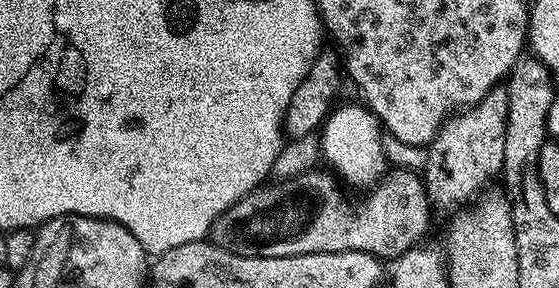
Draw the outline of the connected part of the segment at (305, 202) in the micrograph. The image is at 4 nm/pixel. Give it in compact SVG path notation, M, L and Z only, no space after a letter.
M398 167L385 171L384 177L365 195L369 196L357 208L340 193L341 185L337 177L331 171L320 171L308 171L288 180L277 179L275 182L265 183L249 196L243 196L212 224L211 243L243 256L262 258L286 258L311 252L346 250L370 252L381 258L395 258L423 241L420 239L428 232L428 192L415 171Z

